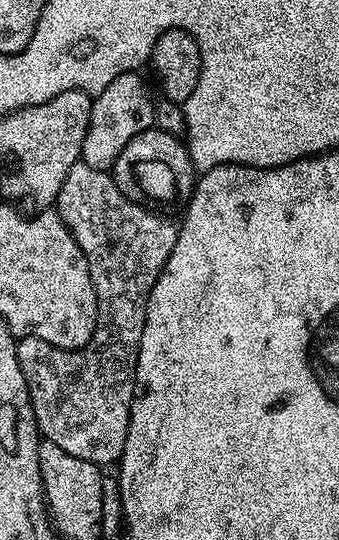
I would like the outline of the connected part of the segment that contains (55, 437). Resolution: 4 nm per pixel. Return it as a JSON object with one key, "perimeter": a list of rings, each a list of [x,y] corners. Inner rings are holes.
{"perimeter":[[[81,160],[72,167],[72,171],[68,171],[68,179],[64,179],[64,187],[60,187],[56,212],[70,228],[70,234],[88,259],[98,296],[98,328],[94,340],[83,349],[61,349],[44,343],[44,339],[21,338],[17,342],[20,371],[24,371],[39,434],[45,440],[56,443],[69,456],[90,461],[99,467],[113,466],[122,456],[128,435],[130,405],[134,401],[134,368],[138,362],[140,335],[146,322],[146,304],[168,255],[172,255],[172,247],[176,247],[178,225],[157,217],[154,214],[157,212],[128,199],[118,190],[117,183],[107,170],[93,169]]]}

